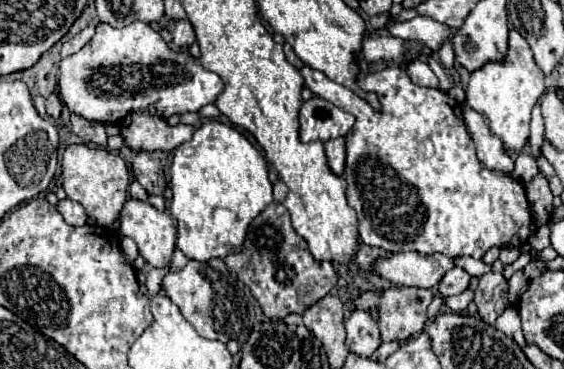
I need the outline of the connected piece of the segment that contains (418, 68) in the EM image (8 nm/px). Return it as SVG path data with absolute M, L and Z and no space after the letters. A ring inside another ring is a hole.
M411 62L407 66L407 74L411 76L411 80L417 86L429 86L429 88L437 88L439 86L437 76L433 74L433 70L425 62Z

